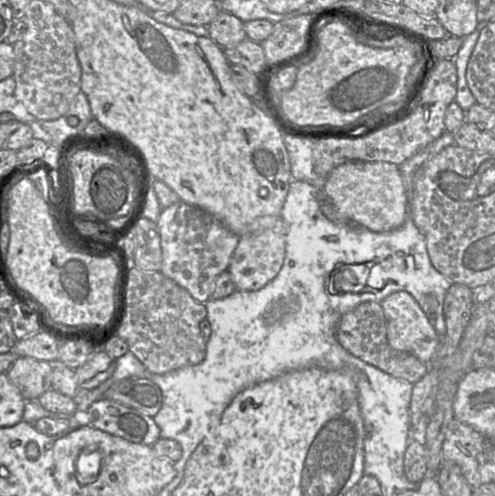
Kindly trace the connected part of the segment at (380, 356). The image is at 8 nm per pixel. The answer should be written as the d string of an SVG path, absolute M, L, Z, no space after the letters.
M366 301L345 313L338 323L336 337L340 345L355 357L412 384L418 382L429 369L428 364L415 356L395 350L389 345L384 311L378 302Z

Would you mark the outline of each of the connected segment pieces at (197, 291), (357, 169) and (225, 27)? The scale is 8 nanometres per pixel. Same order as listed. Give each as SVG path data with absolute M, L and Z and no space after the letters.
M179 201L161 210L156 222L161 242L160 272L184 288L199 303L211 299L216 278L228 270L239 236L204 209Z
M348 161L334 168L321 190L345 217L370 231L396 229L406 220L407 197L399 166L390 162Z
M225 11L208 25L208 31L209 37L223 49L236 47L246 39L244 22Z

